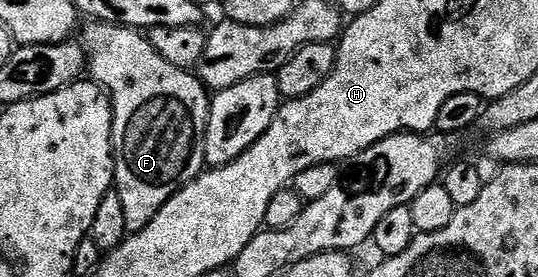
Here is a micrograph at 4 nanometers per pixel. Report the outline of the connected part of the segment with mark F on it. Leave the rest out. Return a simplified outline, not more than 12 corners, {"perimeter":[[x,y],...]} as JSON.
{"perimeter":[[85,30],[137,234],[206,169],[210,95],[142,31]]}

